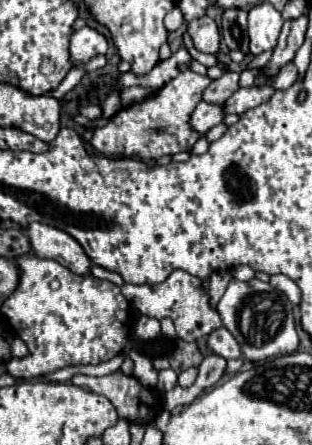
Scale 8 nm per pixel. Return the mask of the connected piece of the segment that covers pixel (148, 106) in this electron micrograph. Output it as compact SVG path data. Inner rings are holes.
M185 70L169 84L165 84L157 94L147 100L133 104L131 108L123 108L117 112L107 126L95 128L91 144L105 156L127 156L139 160L157 160L165 154L177 154L189 150L201 134L197 134L189 126L189 114L201 102L201 94L205 86L209 86L209 76L195 74L193 70Z

